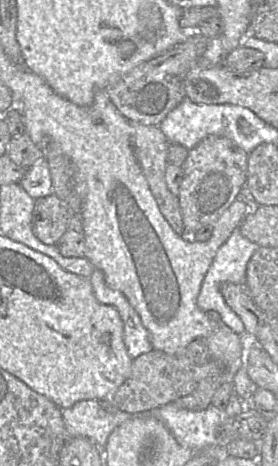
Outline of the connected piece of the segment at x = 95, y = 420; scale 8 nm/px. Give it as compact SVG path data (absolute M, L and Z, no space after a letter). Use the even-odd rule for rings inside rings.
M82 400L70 408L61 409L65 428L69 437L86 437L99 448L104 448L110 434L123 422L131 419L132 414L117 409L110 401Z

